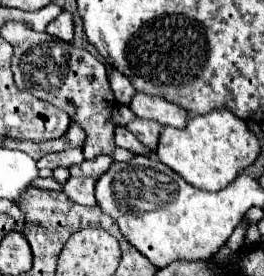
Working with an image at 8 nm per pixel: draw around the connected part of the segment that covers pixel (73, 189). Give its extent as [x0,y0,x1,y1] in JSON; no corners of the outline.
[64,176,96,206]

